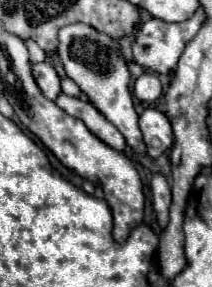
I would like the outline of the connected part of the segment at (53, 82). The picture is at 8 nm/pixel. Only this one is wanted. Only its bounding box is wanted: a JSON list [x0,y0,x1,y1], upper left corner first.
[33,61,61,101]

